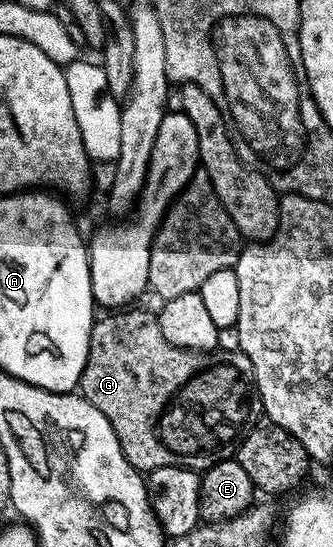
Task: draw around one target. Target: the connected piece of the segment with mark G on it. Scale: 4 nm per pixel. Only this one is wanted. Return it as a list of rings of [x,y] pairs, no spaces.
[[[120,309],[115,313],[108,313],[105,319],[97,318],[92,324],[90,333],[90,345],[86,353],[86,365],[82,369],[82,377],[78,384],[79,394],[83,395],[106,421],[114,429],[118,437],[118,445],[122,445],[122,453],[131,467],[141,473],[147,473],[163,467],[189,467],[190,470],[202,473],[210,465],[214,465],[223,459],[231,459],[235,456],[242,440],[252,432],[253,427],[260,422],[264,406],[258,393],[258,385],[254,377],[254,365],[250,365],[250,357],[246,357],[243,351],[224,352],[219,349],[209,353],[207,351],[187,351],[178,345],[170,345],[166,337],[162,337],[162,329],[158,325],[155,314],[148,311],[132,311],[136,309]]]

